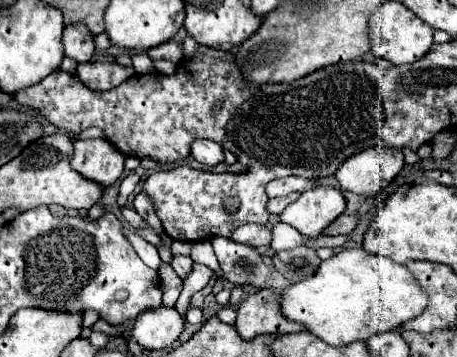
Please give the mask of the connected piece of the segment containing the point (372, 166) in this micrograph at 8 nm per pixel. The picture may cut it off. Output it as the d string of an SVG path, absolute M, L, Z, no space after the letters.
M392 147L364 149L352 159L346 159L336 171L342 189L374 197L386 189L404 167L404 155Z

